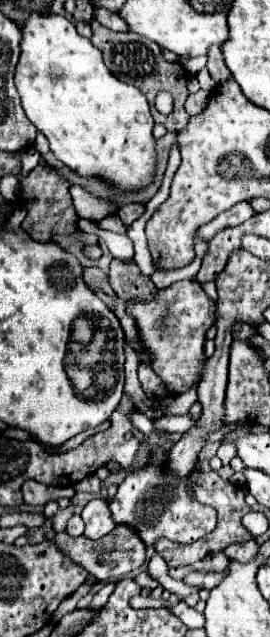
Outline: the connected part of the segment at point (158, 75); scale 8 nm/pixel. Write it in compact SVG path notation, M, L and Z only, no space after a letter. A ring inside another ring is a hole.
M92 20L90 26L92 26L92 38L90 38L90 42L92 42L98 50L102 50L102 54L104 54L104 64L108 66L108 70L110 70L116 78L120 78L120 80L124 80L124 82L128 82L128 84L134 84L136 88L140 88L140 90L146 94L146 98L148 98L148 102L150 102L150 108L152 108L154 122L164 124L170 132L180 132L180 130L186 126L186 122L190 120L190 116L188 116L186 110L184 110L184 102L186 102L186 98L188 98L188 92L186 92L188 74L186 74L186 70L184 70L180 64L170 64L170 62L166 62L166 60L162 58L162 52L160 52L160 48L158 48L158 44L156 44L156 42L150 42L148 38L142 38L142 36L130 34L130 32L128 32L128 34L124 34L124 32L112 32L112 30L104 28L102 24L98 24L98 20ZM162 90L170 90L172 96L174 96L174 114L170 114L170 116L162 116L162 114L154 108L154 96L156 96L158 92L162 92Z

